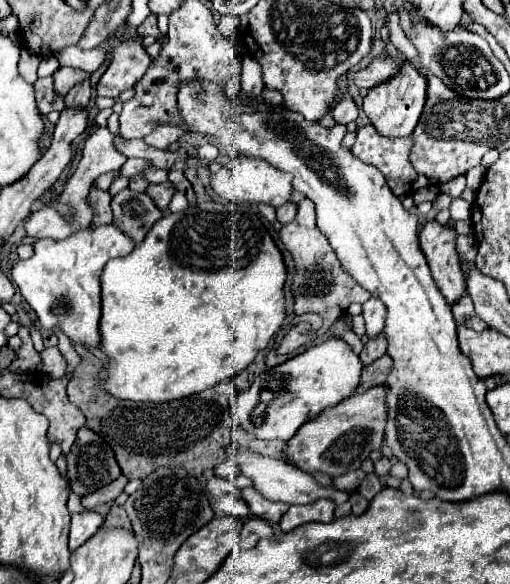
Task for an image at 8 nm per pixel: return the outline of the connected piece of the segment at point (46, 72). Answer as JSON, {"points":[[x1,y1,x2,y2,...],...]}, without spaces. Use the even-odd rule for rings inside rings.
{"points":[[56,57,41,58,38,67,38,76,51,76,55,72,55,70,59,68,59,66,60,64]]}

